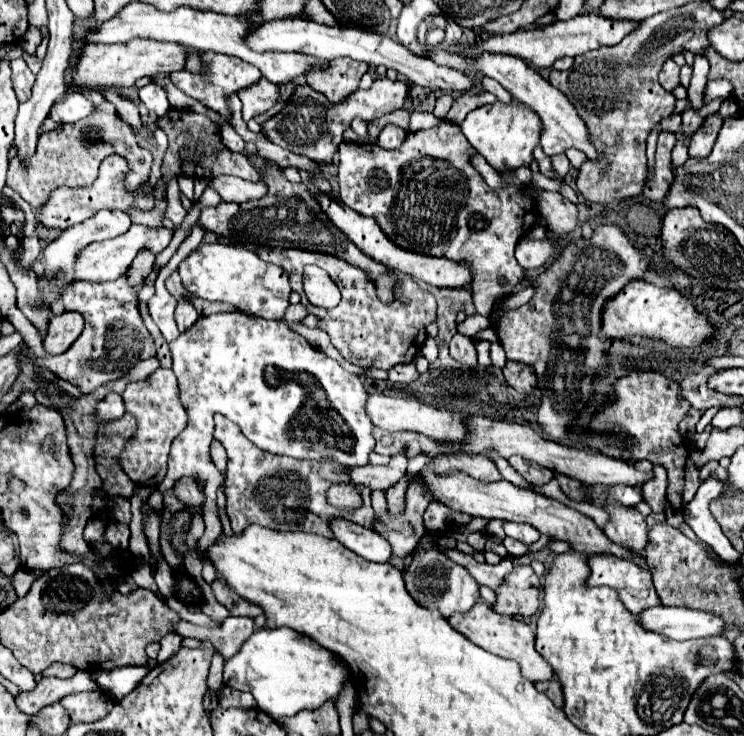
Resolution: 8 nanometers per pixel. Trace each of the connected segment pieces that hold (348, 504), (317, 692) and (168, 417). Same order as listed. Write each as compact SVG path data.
M339 484L339 486L329 488L327 500L329 500L329 504L333 504L337 508L343 508L343 510L349 510L349 512L353 508L361 506L361 498L351 484Z
M261 628L231 660L225 660L223 682L235 690L251 692L257 706L277 720L281 716L295 716L299 710L317 710L329 700L337 702L341 690L349 684L349 670L335 654L315 644L309 636L303 636L291 628Z
M157 368L145 380L127 384L123 392L123 400L127 412L131 412L137 418L139 426L133 438L127 442L127 448L119 456L121 466L125 474L139 486L147 486L147 484L159 486L159 482L167 474L167 456L169 456L171 442L187 424L187 412L179 402L179 386L173 370Z

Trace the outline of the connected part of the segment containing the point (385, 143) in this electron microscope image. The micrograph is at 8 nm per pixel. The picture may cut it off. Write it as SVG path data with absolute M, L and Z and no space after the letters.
M387 124L387 126L381 130L377 144L379 144L381 148L393 150L393 148L399 148L399 146L405 142L405 138L407 138L407 130L403 130L403 128L395 126L395 124Z

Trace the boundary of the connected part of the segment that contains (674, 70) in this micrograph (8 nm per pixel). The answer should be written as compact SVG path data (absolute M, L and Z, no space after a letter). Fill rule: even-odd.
M669 58L665 64L663 64L663 70L659 74L659 82L665 90L673 90L679 86L679 66L673 62L673 58Z

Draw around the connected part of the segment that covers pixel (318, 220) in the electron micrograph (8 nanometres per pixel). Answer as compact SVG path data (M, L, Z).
M273 164L267 166L267 188L269 192L253 202L245 204L225 204L221 202L217 208L207 208L203 210L203 216L215 218L215 234L221 238L227 238L233 242L233 246L243 248L245 244L255 244L259 248L303 248L311 252L323 252L323 254L333 254L341 256L343 260L367 270L371 280L375 282L375 276L379 272L385 272L387 268L383 264L373 262L369 256L363 256L355 244L347 240L339 230L331 228L327 224L327 216L319 212L319 204L313 198L313 192L305 184L291 184L283 178L281 170Z

